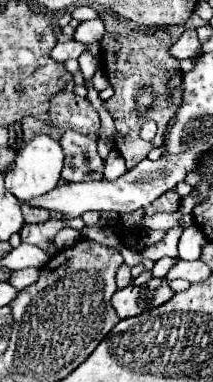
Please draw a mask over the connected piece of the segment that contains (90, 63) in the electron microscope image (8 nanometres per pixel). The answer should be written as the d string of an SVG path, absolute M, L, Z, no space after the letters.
M85 52L85 54L79 58L79 64L81 64L81 72L83 72L85 80L89 80L89 78L95 74L95 70L98 69L98 59L91 56L89 52Z

